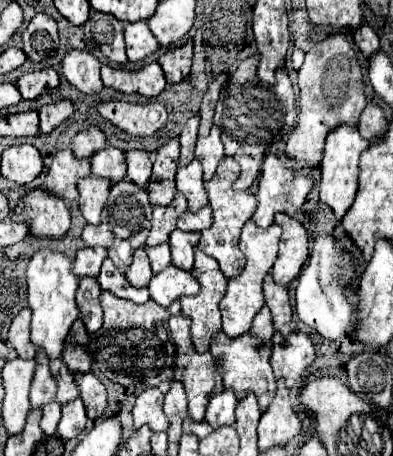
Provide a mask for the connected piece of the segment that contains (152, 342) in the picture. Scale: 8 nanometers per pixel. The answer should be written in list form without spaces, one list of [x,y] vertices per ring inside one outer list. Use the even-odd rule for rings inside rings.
[[[101,292],[99,300],[105,312],[105,322],[103,328],[89,340],[89,354],[95,370],[121,386],[151,388],[169,382],[175,368],[175,344],[171,344],[167,322],[179,312],[179,302],[171,308],[163,308],[153,300],[139,306],[131,304],[131,300],[119,300],[109,292]]]

